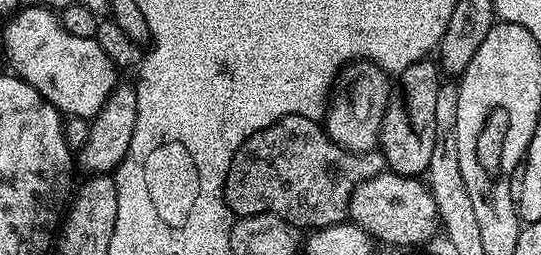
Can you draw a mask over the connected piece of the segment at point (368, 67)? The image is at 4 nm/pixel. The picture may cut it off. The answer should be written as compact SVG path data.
M355 60L342 67L328 98L324 129L336 144L345 150L369 152L378 146L378 127L382 124L382 111L386 108L387 95L382 94L382 81L388 75L375 62Z

